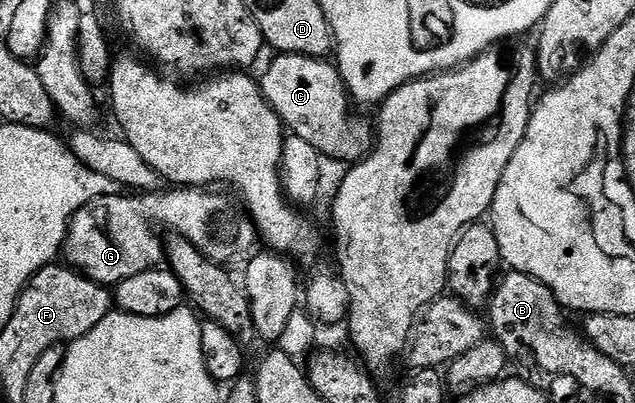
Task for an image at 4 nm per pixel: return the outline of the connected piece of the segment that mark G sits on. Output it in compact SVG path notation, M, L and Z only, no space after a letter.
M182 187L164 189L159 193L144 193L138 199L131 199L131 194L103 195L92 199L78 213L74 213L72 223L68 227L68 237L64 241L63 250L68 251L67 262L75 267L85 279L93 279L96 283L115 285L126 281L126 277L134 277L137 273L146 273L161 266L165 258L165 240L156 232L156 223L161 223L172 233L192 242L205 258L221 265L228 265L231 259L239 255L247 256L255 243L258 243L256 224L252 222L243 202L239 198L231 199L223 195L220 189L203 187Z

